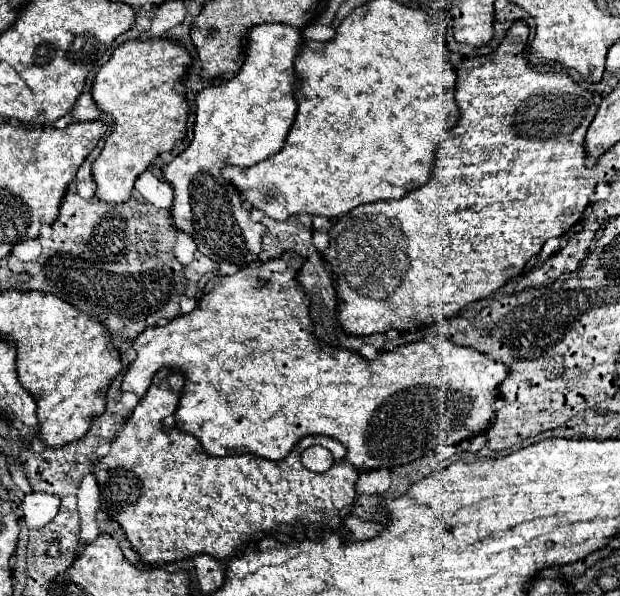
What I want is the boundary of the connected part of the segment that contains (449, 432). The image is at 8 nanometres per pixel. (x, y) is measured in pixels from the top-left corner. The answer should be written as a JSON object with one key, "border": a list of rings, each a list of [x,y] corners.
{"border":[[[285,252],[285,258],[275,258],[269,262],[245,266],[233,276],[211,278],[207,282],[205,294],[201,296],[201,300],[197,302],[197,308],[193,312],[173,318],[167,326],[145,328],[145,332],[141,332],[141,336],[137,336],[137,340],[133,342],[137,358],[131,362],[129,370],[123,376],[121,392],[133,392],[137,396],[143,396],[147,392],[151,378],[161,368],[173,368],[173,370],[181,372],[181,376],[185,378],[185,384],[183,384],[181,396],[179,396],[179,406],[175,410],[177,428],[185,434],[195,436],[209,456],[233,456],[233,454],[247,454],[249,452],[249,454],[257,454],[267,460],[281,460],[293,450],[293,446],[301,438],[305,438],[309,434],[323,434],[323,436],[331,436],[331,438],[339,440],[347,448],[345,460],[349,464],[353,464],[357,468],[357,472],[367,472],[367,470],[375,470],[375,468],[391,470],[395,466],[401,466],[401,464],[419,460],[425,454],[431,454],[441,444],[457,444],[465,438],[471,438],[471,436],[487,430],[489,422],[495,418],[495,412],[493,412],[493,402],[497,400],[495,388],[507,376],[507,368],[503,364],[489,360],[485,354],[475,352],[473,348],[457,346],[443,336],[427,336],[425,340],[411,342],[409,346],[401,346],[391,352],[383,352],[381,358],[377,358],[377,360],[367,360],[351,350],[329,348],[327,344],[323,344],[319,338],[313,336],[313,324],[311,324],[311,316],[309,316],[309,298],[305,296],[303,288],[299,286],[297,278],[295,278],[299,268],[301,268],[301,258],[297,254]]]}

